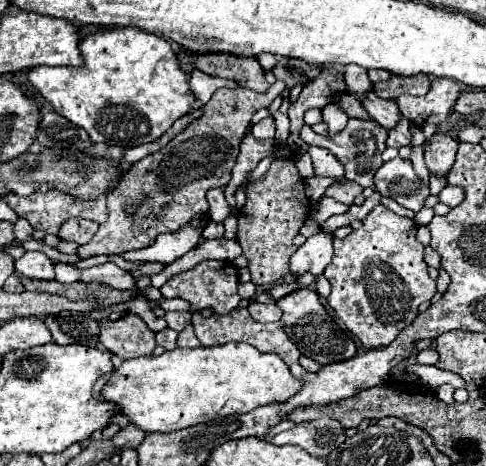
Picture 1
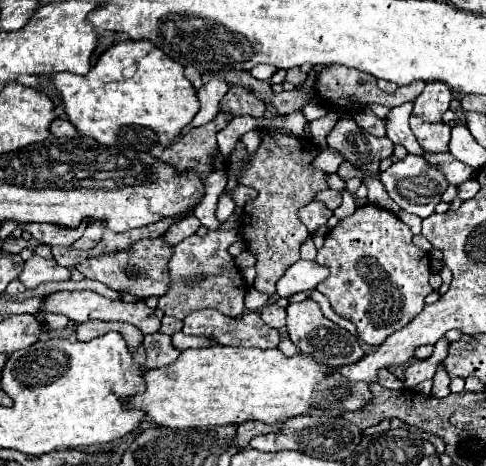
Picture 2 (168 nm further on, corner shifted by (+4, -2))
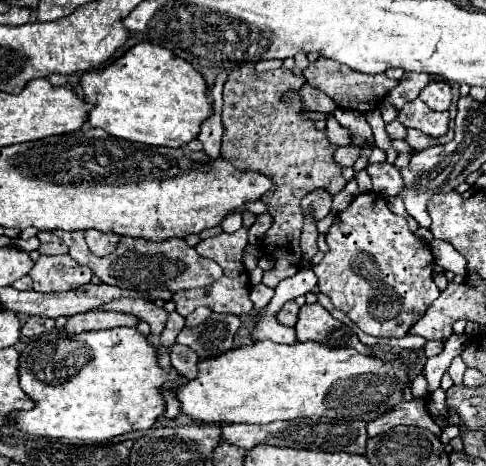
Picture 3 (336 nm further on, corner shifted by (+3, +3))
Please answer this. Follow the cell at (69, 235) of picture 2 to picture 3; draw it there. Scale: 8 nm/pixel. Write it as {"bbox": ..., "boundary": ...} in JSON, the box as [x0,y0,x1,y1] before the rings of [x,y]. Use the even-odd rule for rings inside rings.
{"bbox":[56,230,222,290],"boundary":[[[56,230],[56,236],[64,240],[64,244],[70,248],[70,256],[92,268],[92,272],[106,284],[114,284],[120,288],[130,290],[190,290],[190,288],[204,288],[216,282],[222,276],[222,268],[214,260],[206,260],[196,254],[194,248],[190,248],[182,238],[168,238],[164,242],[146,242],[144,238],[120,238],[116,250],[112,256],[94,256],[86,242],[84,232],[62,232]]]}

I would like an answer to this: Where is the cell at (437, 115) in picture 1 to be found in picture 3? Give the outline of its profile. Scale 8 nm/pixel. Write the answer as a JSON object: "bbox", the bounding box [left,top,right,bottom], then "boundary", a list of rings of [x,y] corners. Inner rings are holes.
{"bbox":[420,80,452,110],"boundary":[[[444,80],[430,82],[420,92],[420,100],[424,100],[426,106],[432,108],[432,110],[448,110],[448,106],[452,102],[452,88]]]}

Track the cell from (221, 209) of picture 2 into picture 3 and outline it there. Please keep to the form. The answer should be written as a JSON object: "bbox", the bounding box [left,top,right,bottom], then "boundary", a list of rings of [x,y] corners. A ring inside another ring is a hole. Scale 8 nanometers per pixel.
{"bbox":[220,214,242,232],"boundary":[[[228,214],[228,218],[224,218],[224,222],[220,226],[224,232],[236,232],[242,226],[242,216],[240,214]]]}

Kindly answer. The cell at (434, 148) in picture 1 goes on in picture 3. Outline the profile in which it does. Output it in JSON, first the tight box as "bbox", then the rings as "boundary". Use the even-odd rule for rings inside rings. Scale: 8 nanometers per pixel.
{"bbox":[398,98,450,138],"boundary":[[[418,98],[404,104],[404,108],[398,112],[398,120],[406,128],[418,128],[432,138],[444,136],[448,132],[448,122],[450,122],[448,112],[428,110],[428,106]]]}

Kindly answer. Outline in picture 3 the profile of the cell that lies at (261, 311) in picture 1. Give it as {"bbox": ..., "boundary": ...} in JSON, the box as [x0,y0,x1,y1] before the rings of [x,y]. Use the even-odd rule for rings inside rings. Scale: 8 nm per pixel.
{"bbox":[276,302,298,326],"boundary":[[[286,302],[286,306],[280,308],[280,312],[276,314],[276,320],[284,326],[294,326],[296,324],[296,318],[298,318],[298,304],[296,302]]]}

